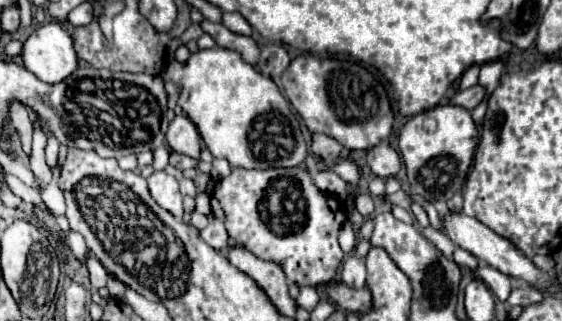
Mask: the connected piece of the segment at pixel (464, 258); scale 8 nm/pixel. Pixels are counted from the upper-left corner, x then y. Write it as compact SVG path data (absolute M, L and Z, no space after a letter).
M456 248L454 260L456 260L456 264L462 266L462 268L468 268L468 270L476 270L476 268L478 268L478 258L472 256L470 252L462 250L462 248Z

